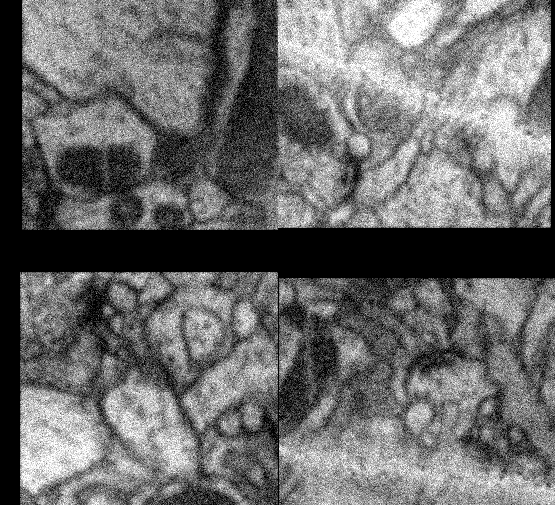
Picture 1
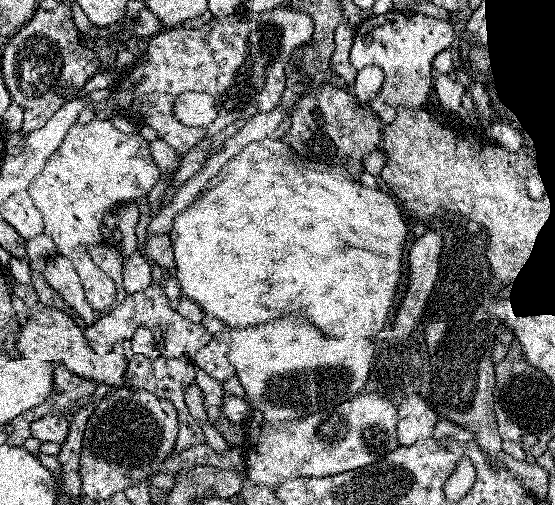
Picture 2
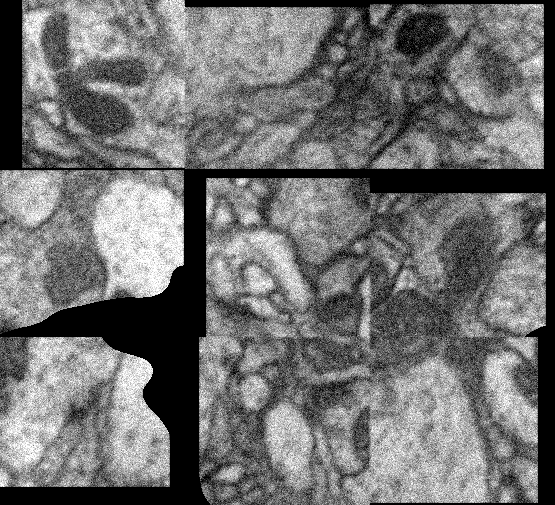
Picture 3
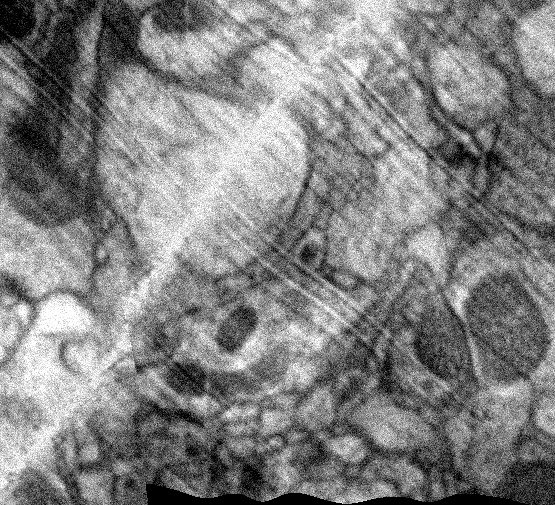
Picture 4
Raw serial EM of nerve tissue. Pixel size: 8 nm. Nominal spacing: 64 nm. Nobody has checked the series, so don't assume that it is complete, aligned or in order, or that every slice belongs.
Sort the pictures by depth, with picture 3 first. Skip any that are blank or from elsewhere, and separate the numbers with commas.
3, 4, 2, 1

